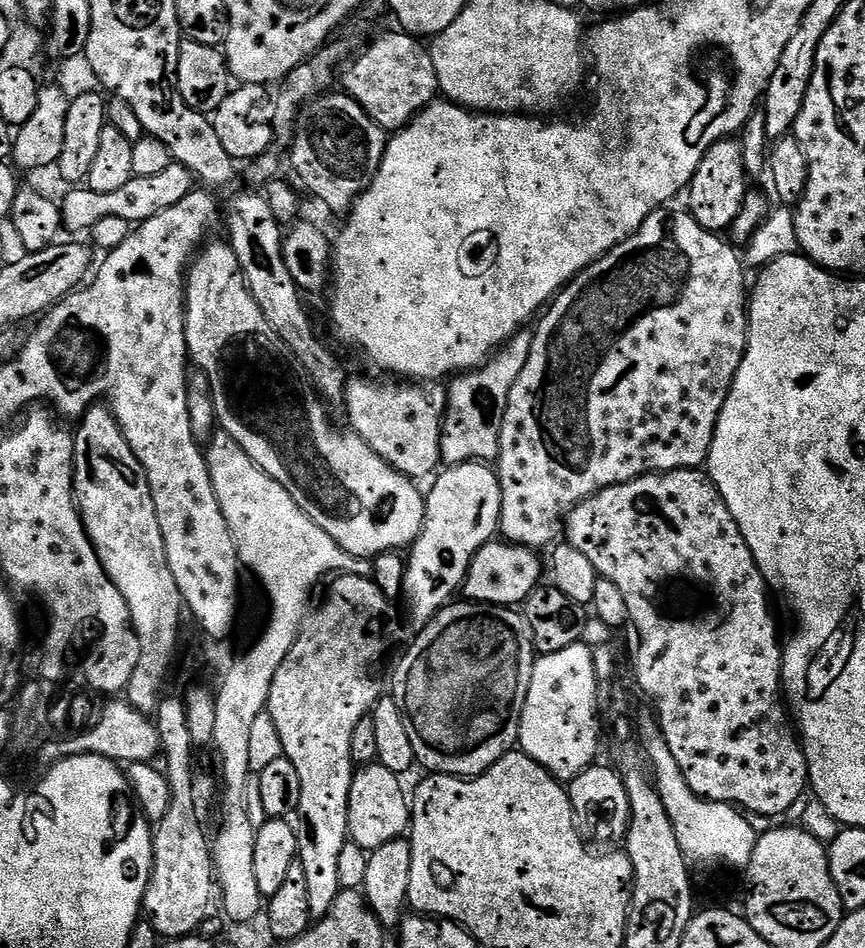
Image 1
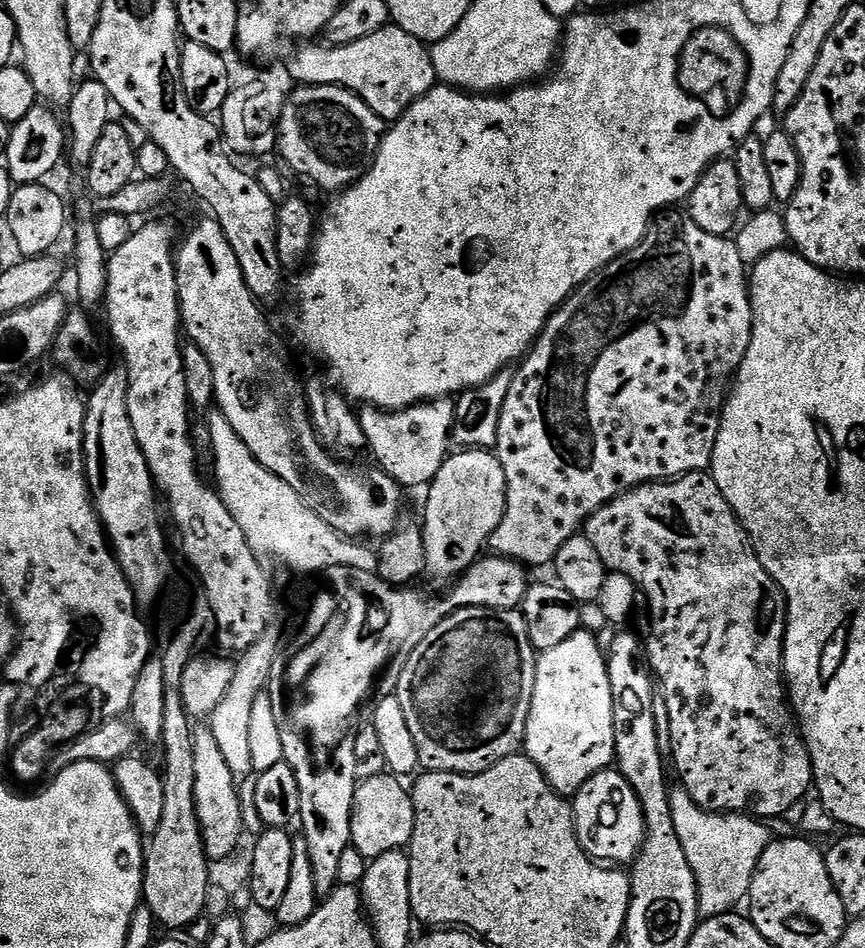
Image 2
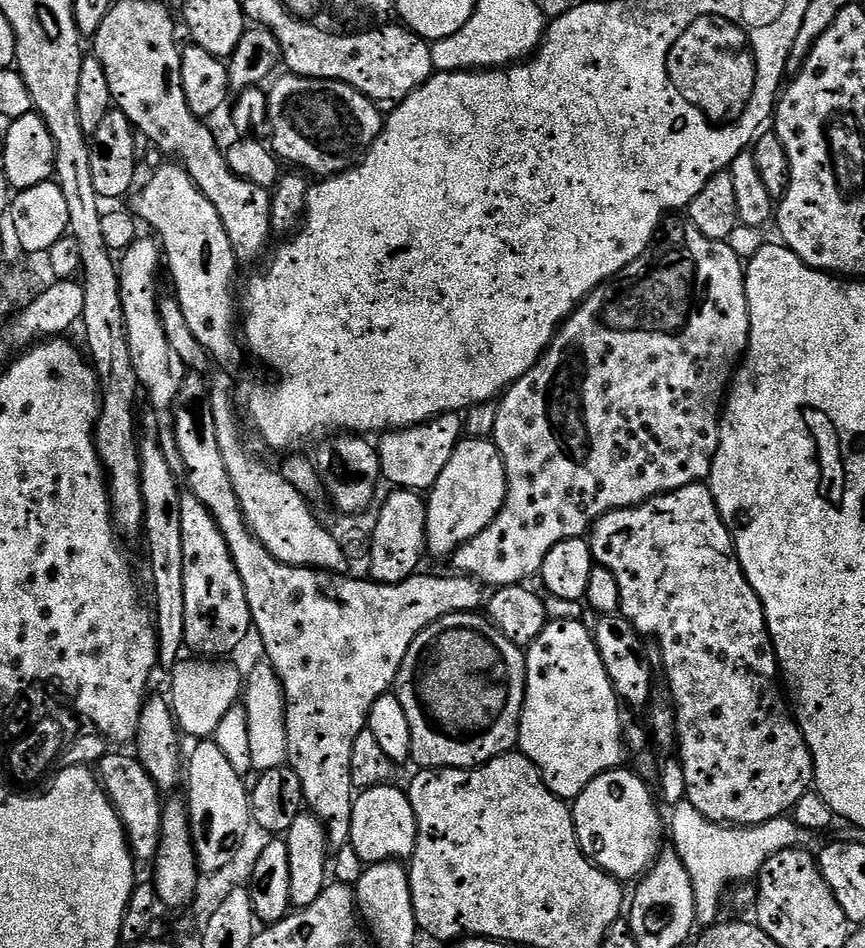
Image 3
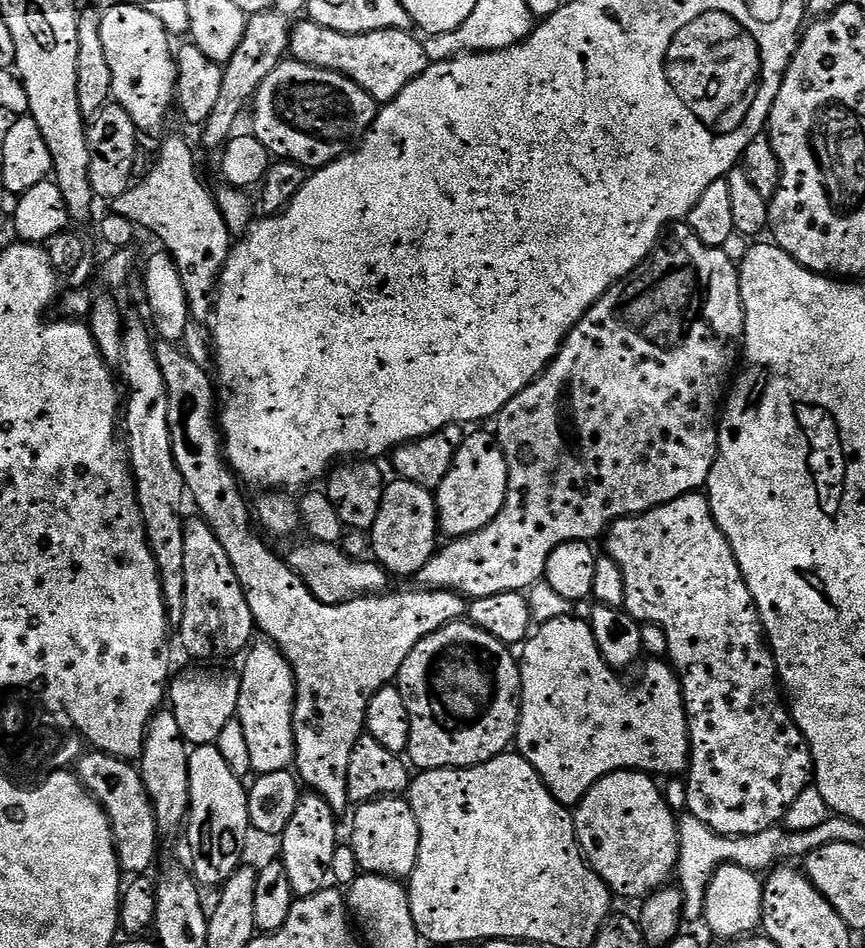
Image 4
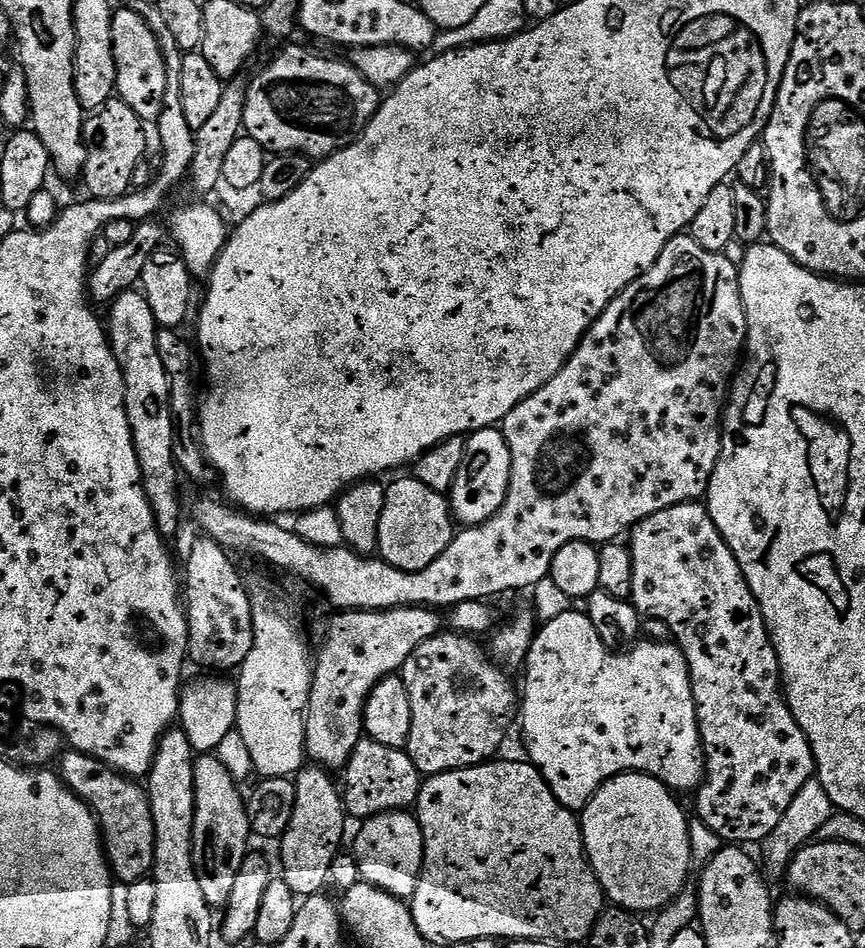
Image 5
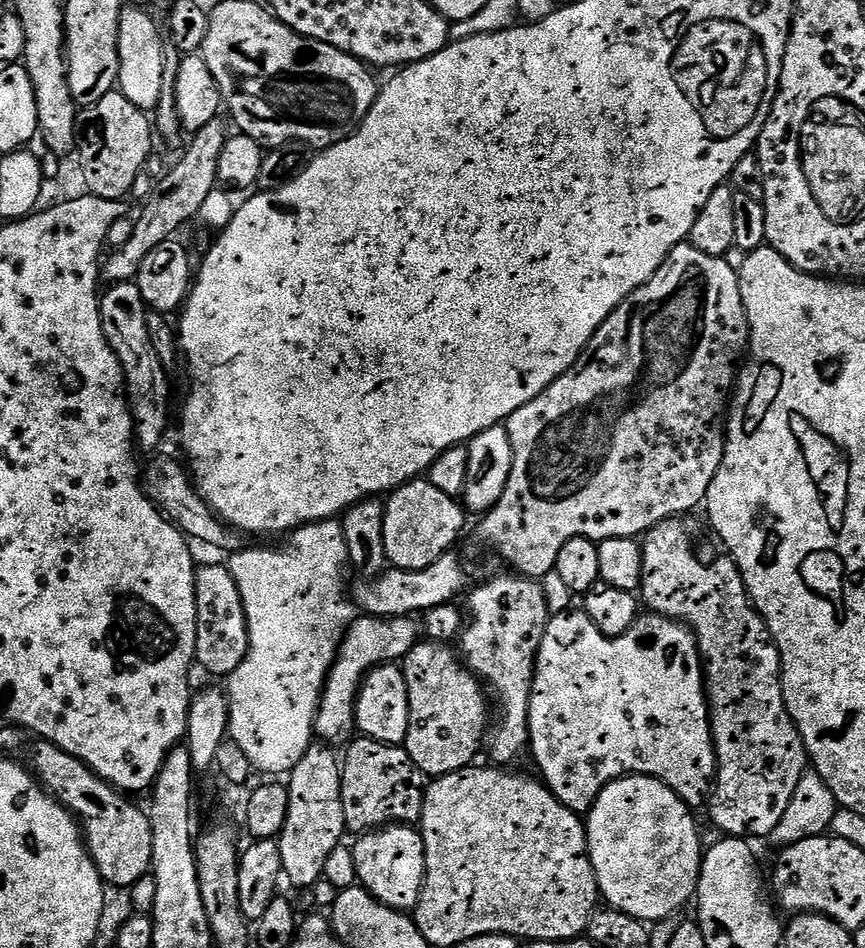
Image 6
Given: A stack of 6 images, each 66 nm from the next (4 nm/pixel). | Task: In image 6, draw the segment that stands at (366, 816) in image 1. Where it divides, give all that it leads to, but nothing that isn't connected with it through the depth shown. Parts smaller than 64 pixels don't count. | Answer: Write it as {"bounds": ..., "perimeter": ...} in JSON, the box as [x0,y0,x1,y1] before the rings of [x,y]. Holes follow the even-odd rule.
{"bounds":[351,826,424,913],"perimeter":[[[385,826],[375,832],[365,832],[359,837],[357,844],[351,845],[356,867],[356,879],[359,887],[371,894],[378,902],[407,913],[415,909],[420,900],[420,892],[424,889],[424,840],[419,831],[412,826]]]}

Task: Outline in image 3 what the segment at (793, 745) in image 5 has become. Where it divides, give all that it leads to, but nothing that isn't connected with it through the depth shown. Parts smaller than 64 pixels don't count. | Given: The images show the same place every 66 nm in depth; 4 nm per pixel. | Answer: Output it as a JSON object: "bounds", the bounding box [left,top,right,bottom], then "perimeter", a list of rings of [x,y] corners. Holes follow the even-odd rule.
{"bounds":[590,482,816,826],"perimeter":[[[701,482],[691,484],[690,486],[682,486],[673,492],[667,492],[661,496],[656,496],[653,500],[647,500],[641,504],[635,504],[632,508],[623,508],[622,510],[614,510],[610,514],[606,514],[600,520],[597,520],[590,529],[590,543],[592,545],[592,558],[597,565],[600,564],[605,568],[611,579],[614,581],[615,587],[620,589],[620,608],[624,617],[634,625],[645,637],[654,639],[660,643],[660,656],[664,659],[664,672],[668,675],[668,688],[672,691],[671,707],[674,709],[676,718],[676,739],[678,741],[678,749],[680,748],[680,768],[684,771],[684,793],[683,795],[694,806],[694,810],[698,810],[698,814],[702,814],[706,818],[710,818],[719,824],[731,824],[733,826],[747,826],[750,824],[765,824],[767,820],[776,820],[779,816],[788,816],[793,811],[798,802],[798,798],[805,796],[813,787],[816,775],[814,774],[814,766],[812,765],[812,755],[808,749],[808,744],[804,740],[804,736],[800,732],[800,725],[796,723],[795,715],[790,711],[789,701],[786,699],[785,693],[782,691],[782,680],[778,675],[778,665],[776,662],[776,651],[772,645],[772,639],[768,633],[768,623],[764,617],[764,601],[761,593],[749,582],[744,576],[744,571],[740,565],[740,560],[736,556],[736,546],[732,543],[732,535],[728,532],[728,527],[724,525],[724,519],[720,517],[718,506],[712,497],[712,489],[707,483]]]}

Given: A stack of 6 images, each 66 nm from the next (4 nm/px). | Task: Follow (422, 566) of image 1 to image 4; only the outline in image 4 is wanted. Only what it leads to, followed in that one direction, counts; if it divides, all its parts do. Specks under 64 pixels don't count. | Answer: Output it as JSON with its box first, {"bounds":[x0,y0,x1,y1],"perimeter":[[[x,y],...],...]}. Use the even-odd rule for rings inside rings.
{"bounds":[434,430,508,538],"perimeter":[[[472,430],[467,433],[462,442],[462,446],[458,450],[458,454],[454,458],[454,462],[450,466],[450,474],[446,474],[446,478],[441,482],[440,487],[435,489],[434,495],[436,498],[436,508],[440,511],[440,532],[443,535],[448,535],[448,538],[459,538],[462,536],[469,536],[472,532],[482,530],[490,523],[495,516],[500,513],[502,506],[506,502],[508,497],[508,463],[506,462],[506,454],[502,450],[499,440],[496,439],[495,435],[491,431],[488,432],[476,432],[480,430]]]}

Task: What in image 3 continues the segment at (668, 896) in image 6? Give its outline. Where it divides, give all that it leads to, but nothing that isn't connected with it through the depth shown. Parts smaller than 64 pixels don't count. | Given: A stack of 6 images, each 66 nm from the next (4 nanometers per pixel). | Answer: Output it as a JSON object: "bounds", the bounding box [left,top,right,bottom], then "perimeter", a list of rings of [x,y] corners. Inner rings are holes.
{"bounds":[570,766,666,882],"perimeter":[[[624,766],[613,768],[611,772],[603,772],[598,778],[594,778],[594,782],[587,784],[582,794],[578,794],[578,798],[571,801],[570,807],[576,837],[584,855],[614,879],[636,882],[656,863],[662,851],[662,845],[666,840],[666,820],[665,817],[664,820],[660,817],[660,808],[648,789],[651,788],[649,781],[643,780],[635,771],[627,772],[626,769]]]}

